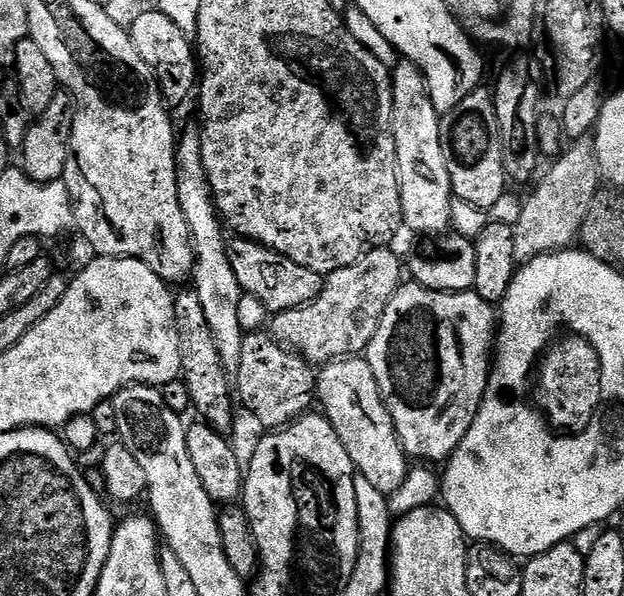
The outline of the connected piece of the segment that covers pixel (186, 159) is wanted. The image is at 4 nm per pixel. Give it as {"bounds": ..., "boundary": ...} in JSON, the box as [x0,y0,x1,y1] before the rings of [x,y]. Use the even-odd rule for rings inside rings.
{"bounds":[175,129,244,370],"boundary":[[[197,129],[188,130],[185,132],[183,137],[182,135],[179,137],[175,156],[177,158],[178,164],[177,193],[180,196],[180,210],[184,210],[184,218],[188,222],[188,230],[190,231],[190,245],[194,247],[194,271],[192,273],[192,287],[194,291],[200,294],[200,306],[204,306],[204,315],[206,318],[208,318],[208,327],[212,332],[212,342],[216,344],[216,350],[220,354],[223,367],[225,367],[227,370],[234,370],[237,369],[238,363],[240,362],[240,346],[242,345],[242,338],[244,335],[244,327],[242,328],[242,300],[244,301],[244,293],[241,286],[236,282],[236,274],[232,274],[232,266],[228,262],[228,254],[226,253],[226,245],[228,240],[227,237],[222,237],[222,232],[224,233],[224,224],[219,217],[218,209],[214,207],[214,193],[211,190],[209,176],[203,168],[201,133]]]}

